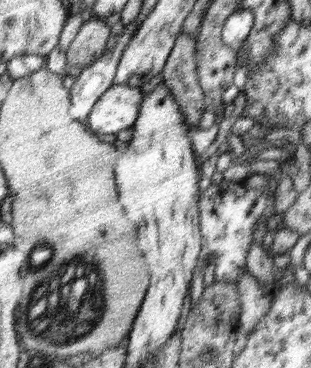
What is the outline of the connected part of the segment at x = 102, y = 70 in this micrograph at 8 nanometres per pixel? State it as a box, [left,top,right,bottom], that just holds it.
[69,21,137,123]

